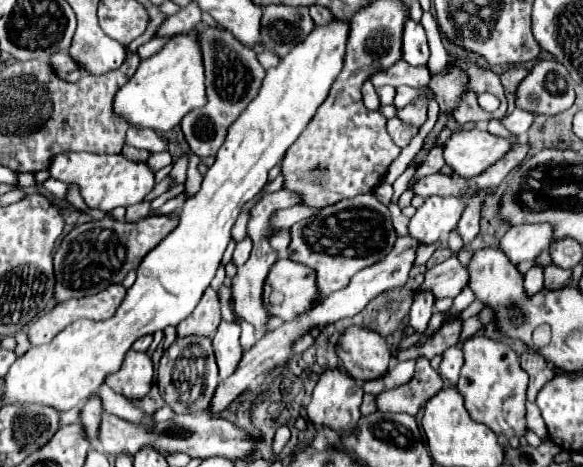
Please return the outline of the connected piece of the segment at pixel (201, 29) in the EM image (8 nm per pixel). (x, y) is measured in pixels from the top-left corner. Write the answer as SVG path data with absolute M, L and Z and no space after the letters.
M198 25L194 29L198 35L198 45L202 49L202 61L204 61L204 69L206 69L204 75L206 75L208 103L200 109L190 111L182 119L182 131L184 131L190 151L198 157L208 157L208 155L218 153L218 149L222 147L222 143L226 139L228 127L236 121L236 117L254 99L254 95L258 93L258 89L262 85L266 71L258 63L256 53L250 51L248 47L242 47L242 43L238 43L234 39L234 35L230 35L230 31L226 31L222 27L206 27L206 25Z

